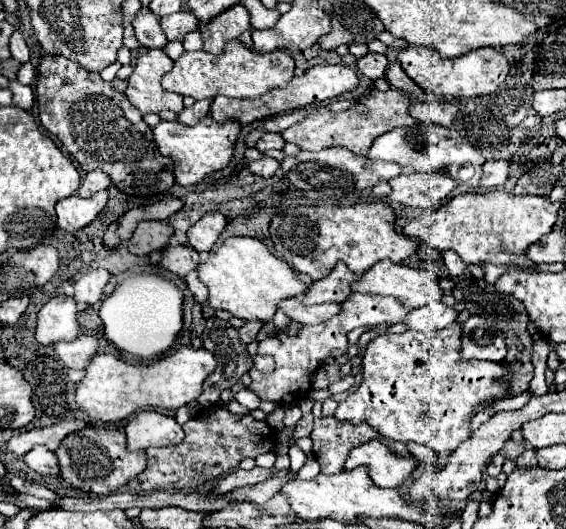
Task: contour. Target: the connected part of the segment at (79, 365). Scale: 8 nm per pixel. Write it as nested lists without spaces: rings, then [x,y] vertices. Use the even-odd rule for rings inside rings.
[[[79,335],[75,341],[55,343],[55,351],[69,369],[85,369],[91,357],[97,355],[97,339],[91,335]]]

